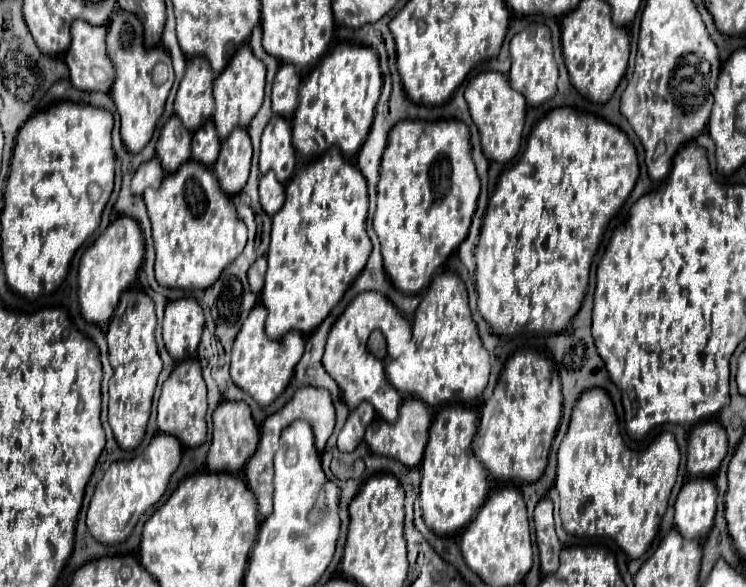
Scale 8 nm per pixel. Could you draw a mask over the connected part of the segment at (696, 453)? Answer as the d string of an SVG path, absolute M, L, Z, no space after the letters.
M718 421L698 423L688 441L688 473L692 477L714 477L726 449L728 437Z

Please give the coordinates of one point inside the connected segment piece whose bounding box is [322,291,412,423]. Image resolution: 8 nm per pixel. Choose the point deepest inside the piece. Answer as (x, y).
(360, 376)

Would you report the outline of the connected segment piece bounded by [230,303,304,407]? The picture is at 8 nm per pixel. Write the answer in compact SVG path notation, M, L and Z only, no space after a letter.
M258 303L246 323L242 325L236 341L234 341L234 349L232 349L232 363L230 363L230 377L232 381L246 391L252 399L258 401L258 405L266 407L272 401L276 401L280 397L280 393L286 389L286 385L290 383L292 375L294 375L294 367L300 361L302 353L304 353L304 335L300 335L298 331L292 331L290 335L284 335L282 341L272 341L266 337L264 333L264 323L266 323L266 307L262 303Z

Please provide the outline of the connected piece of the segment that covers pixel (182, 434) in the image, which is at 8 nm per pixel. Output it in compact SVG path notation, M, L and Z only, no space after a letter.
M196 359L180 361L170 377L162 385L162 395L158 399L158 429L162 433L174 435L184 447L200 447L206 441L206 383L202 379L202 369Z

